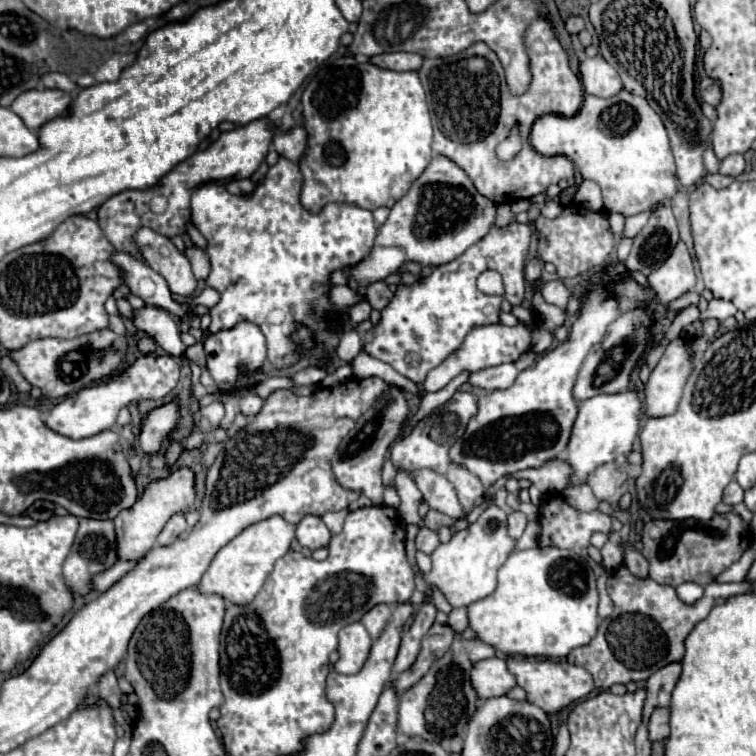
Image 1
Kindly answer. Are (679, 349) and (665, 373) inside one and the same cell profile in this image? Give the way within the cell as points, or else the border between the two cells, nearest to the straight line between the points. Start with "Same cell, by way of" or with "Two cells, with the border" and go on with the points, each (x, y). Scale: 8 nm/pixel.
Same cell, by way of (669, 376)

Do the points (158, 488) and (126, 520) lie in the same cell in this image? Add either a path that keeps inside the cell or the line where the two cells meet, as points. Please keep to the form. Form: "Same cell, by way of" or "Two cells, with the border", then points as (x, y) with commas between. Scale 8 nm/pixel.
Same cell, by way of (149, 509)

